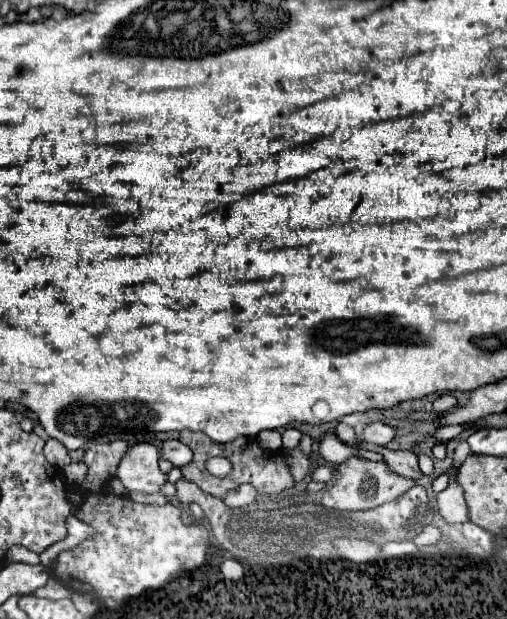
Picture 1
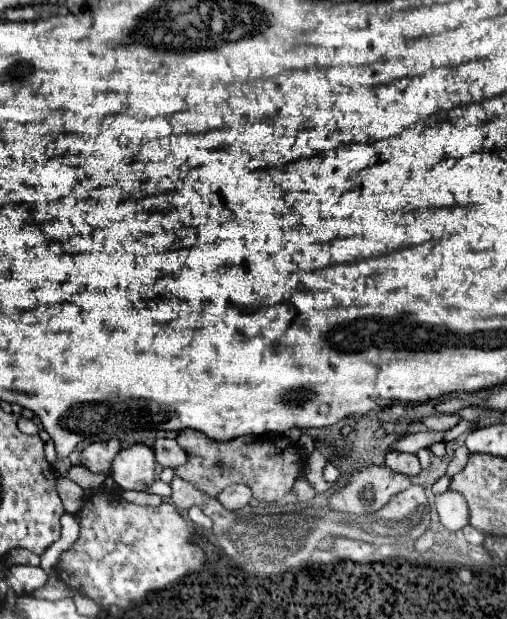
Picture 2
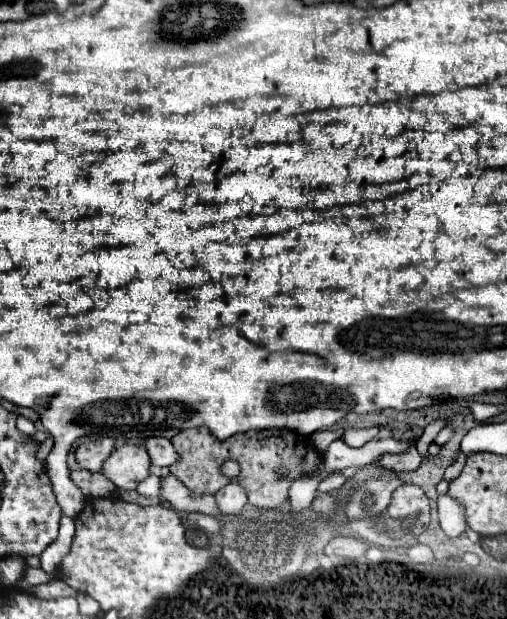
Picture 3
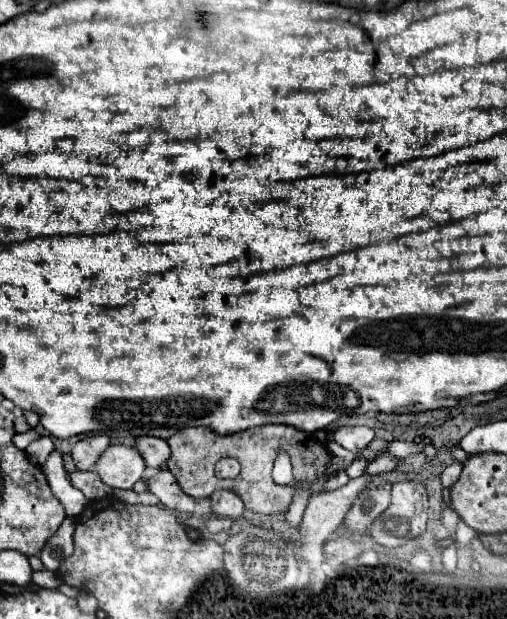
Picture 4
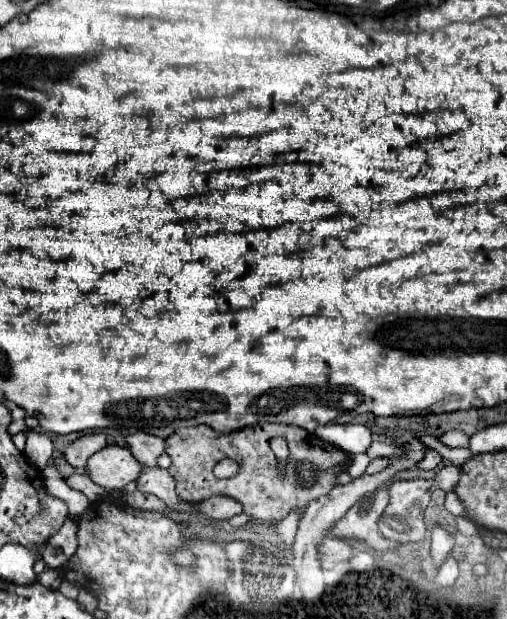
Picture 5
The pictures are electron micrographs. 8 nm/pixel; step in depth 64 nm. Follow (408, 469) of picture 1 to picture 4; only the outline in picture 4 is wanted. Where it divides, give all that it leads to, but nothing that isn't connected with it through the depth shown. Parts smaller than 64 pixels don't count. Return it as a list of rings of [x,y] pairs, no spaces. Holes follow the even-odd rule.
[[[382,454],[376,456],[370,464],[368,464],[368,474],[380,474],[380,472],[390,472],[398,468],[398,460],[392,454]]]

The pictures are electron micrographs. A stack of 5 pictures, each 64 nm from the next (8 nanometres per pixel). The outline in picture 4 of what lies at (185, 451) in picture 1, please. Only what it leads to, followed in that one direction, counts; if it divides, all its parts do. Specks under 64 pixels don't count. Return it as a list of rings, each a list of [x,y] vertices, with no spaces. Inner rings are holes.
[[[140,436],[136,448],[142,454],[142,458],[146,460],[146,466],[150,466],[150,468],[160,468],[162,464],[166,464],[170,460],[170,446],[164,438]]]

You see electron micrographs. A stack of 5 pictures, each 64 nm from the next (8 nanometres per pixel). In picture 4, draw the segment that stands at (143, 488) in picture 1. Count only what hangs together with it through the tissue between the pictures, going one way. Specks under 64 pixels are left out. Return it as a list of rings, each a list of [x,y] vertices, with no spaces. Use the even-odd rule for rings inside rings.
[[[110,446],[98,460],[96,472],[112,488],[132,488],[144,476],[144,458],[130,446]]]

